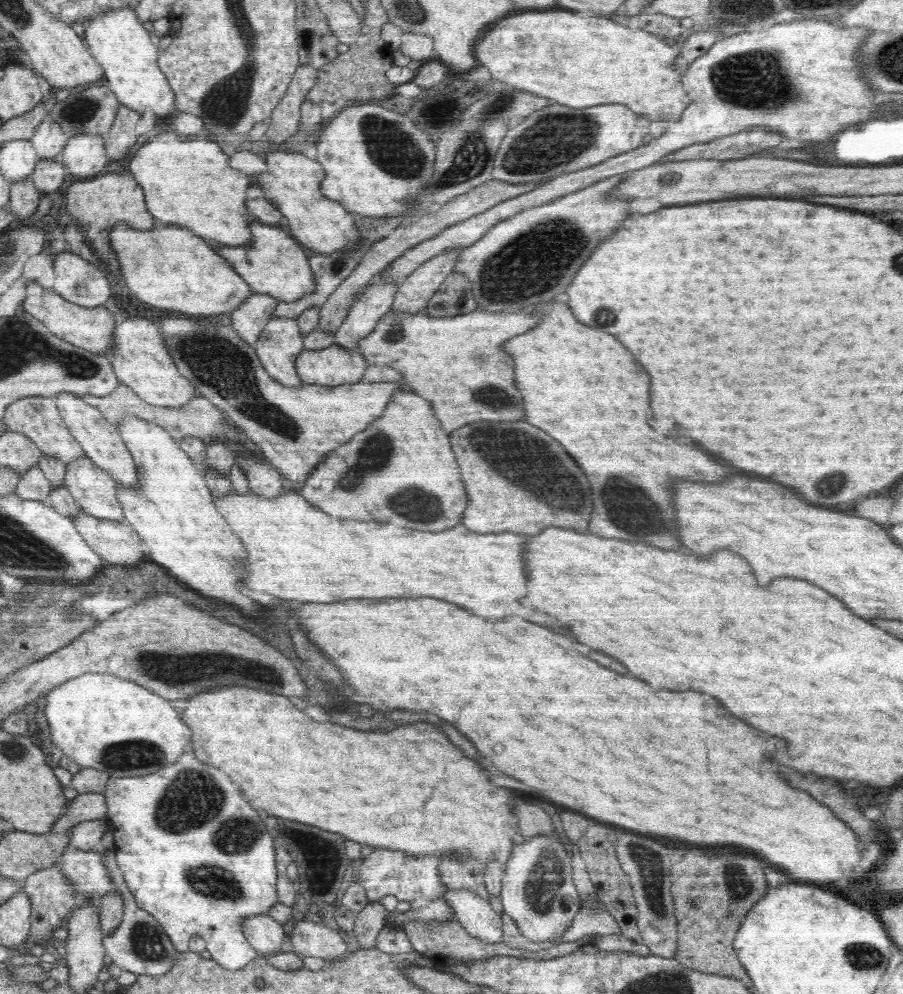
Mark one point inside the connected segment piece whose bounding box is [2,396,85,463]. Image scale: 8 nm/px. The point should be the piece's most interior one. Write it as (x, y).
(37, 417)

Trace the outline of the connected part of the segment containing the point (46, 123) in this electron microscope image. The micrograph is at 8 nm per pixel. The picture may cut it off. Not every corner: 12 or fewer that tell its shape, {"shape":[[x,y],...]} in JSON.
{"shape":[[48,117],[31,142],[40,160],[54,160],[68,140]]}

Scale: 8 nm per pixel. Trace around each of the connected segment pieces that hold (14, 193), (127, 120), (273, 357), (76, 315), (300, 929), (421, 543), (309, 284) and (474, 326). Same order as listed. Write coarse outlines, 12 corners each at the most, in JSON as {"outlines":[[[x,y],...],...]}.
{"outlines":[[[28,177],[10,186],[5,210],[34,216],[41,192]],[[118,107],[102,135],[110,162],[120,162],[136,144],[140,113]],[[272,316],[254,343],[268,375],[298,386],[297,318]],[[38,282],[24,310],[72,345],[109,356],[120,316],[81,307]],[[302,917],[288,943],[325,961],[351,952],[345,934]],[[293,491],[213,502],[248,590],[432,596],[534,624],[522,534],[340,520]],[[252,221],[251,241],[209,243],[254,293],[294,302],[313,291],[286,226]],[[388,311],[357,342],[448,434],[522,420],[524,312]]]}

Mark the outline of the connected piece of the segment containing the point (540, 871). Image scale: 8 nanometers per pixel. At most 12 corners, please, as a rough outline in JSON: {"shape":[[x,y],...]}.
{"shape":[[553,835],[514,846],[499,898],[528,939],[554,940],[581,910]]}

